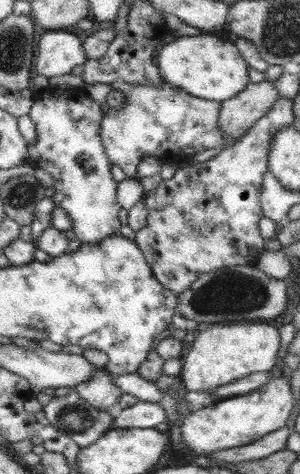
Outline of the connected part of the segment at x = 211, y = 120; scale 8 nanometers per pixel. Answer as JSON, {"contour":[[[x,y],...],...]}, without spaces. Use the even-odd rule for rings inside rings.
{"contour":[[[117,80],[109,85],[111,88],[121,91],[121,94],[125,96],[125,103],[121,108],[109,107],[107,112],[103,113],[100,137],[109,162],[119,166],[127,178],[139,179],[138,164],[149,156],[159,159],[161,164],[183,162],[185,158],[195,156],[203,150],[209,148],[218,150],[237,141],[237,138],[229,138],[219,130],[217,119],[219,119],[219,111],[221,111],[221,102],[197,98],[167,82],[163,82],[161,86],[143,86],[143,84],[127,84],[127,82]]]}

